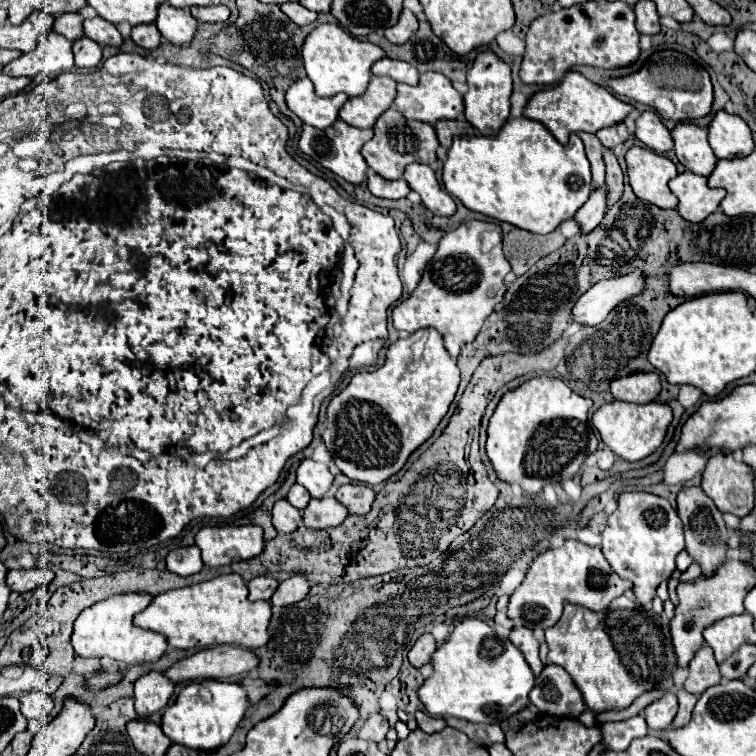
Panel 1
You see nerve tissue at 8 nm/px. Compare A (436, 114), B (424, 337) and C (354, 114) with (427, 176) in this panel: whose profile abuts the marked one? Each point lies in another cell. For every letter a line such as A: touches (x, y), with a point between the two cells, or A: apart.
A: apart
B: apart
C: apart

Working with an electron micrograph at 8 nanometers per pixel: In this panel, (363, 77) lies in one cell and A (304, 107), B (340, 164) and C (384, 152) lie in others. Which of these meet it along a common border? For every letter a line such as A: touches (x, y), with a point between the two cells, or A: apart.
A: touches (325, 96)
B: apart
C: apart

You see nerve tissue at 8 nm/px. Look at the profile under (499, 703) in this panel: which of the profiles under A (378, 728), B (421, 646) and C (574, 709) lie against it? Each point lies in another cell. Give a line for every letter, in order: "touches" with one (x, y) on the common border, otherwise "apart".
A: apart
B: touches (433, 653)
C: touches (531, 689)

